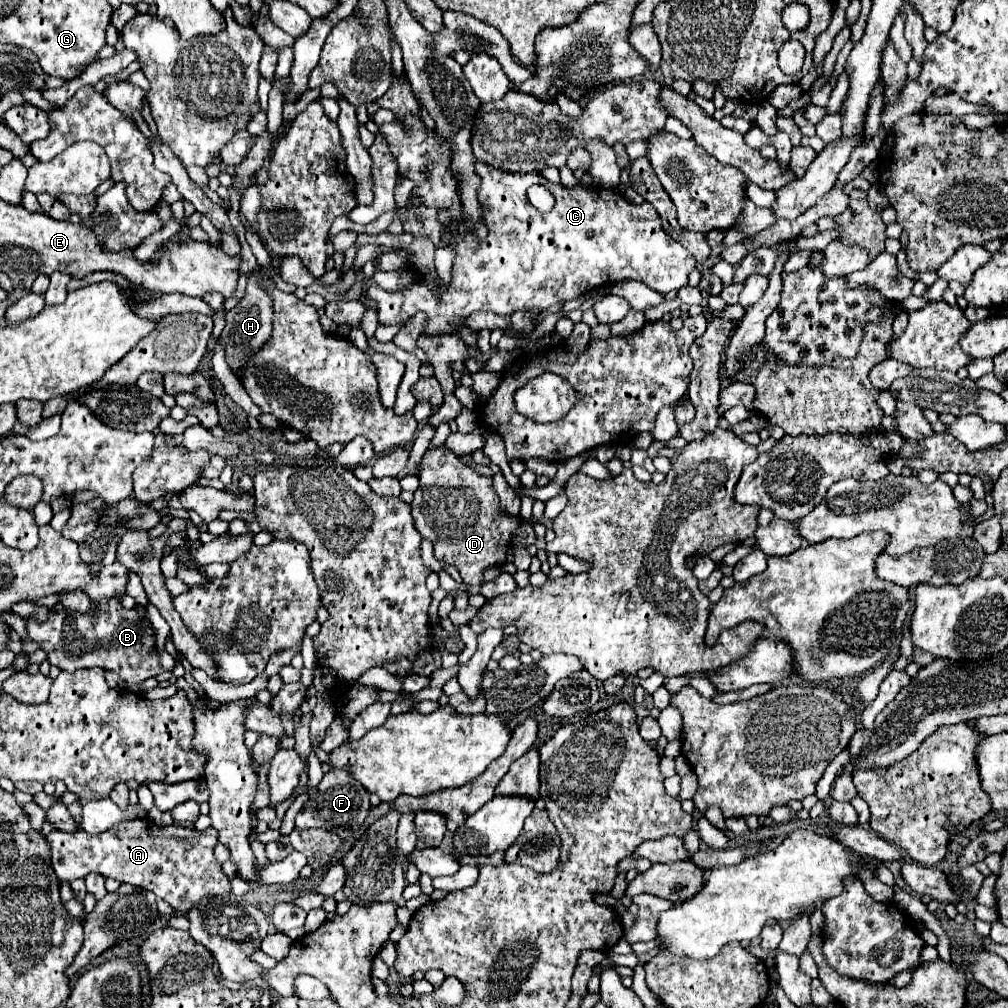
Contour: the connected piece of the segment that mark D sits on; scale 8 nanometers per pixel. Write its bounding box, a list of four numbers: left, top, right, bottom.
[411,445,519,585]

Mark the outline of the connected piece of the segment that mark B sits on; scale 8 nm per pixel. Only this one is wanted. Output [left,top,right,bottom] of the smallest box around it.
[27,599,177,689]

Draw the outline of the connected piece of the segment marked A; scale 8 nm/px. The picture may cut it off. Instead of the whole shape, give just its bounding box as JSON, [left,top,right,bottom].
[47,819,231,915]

